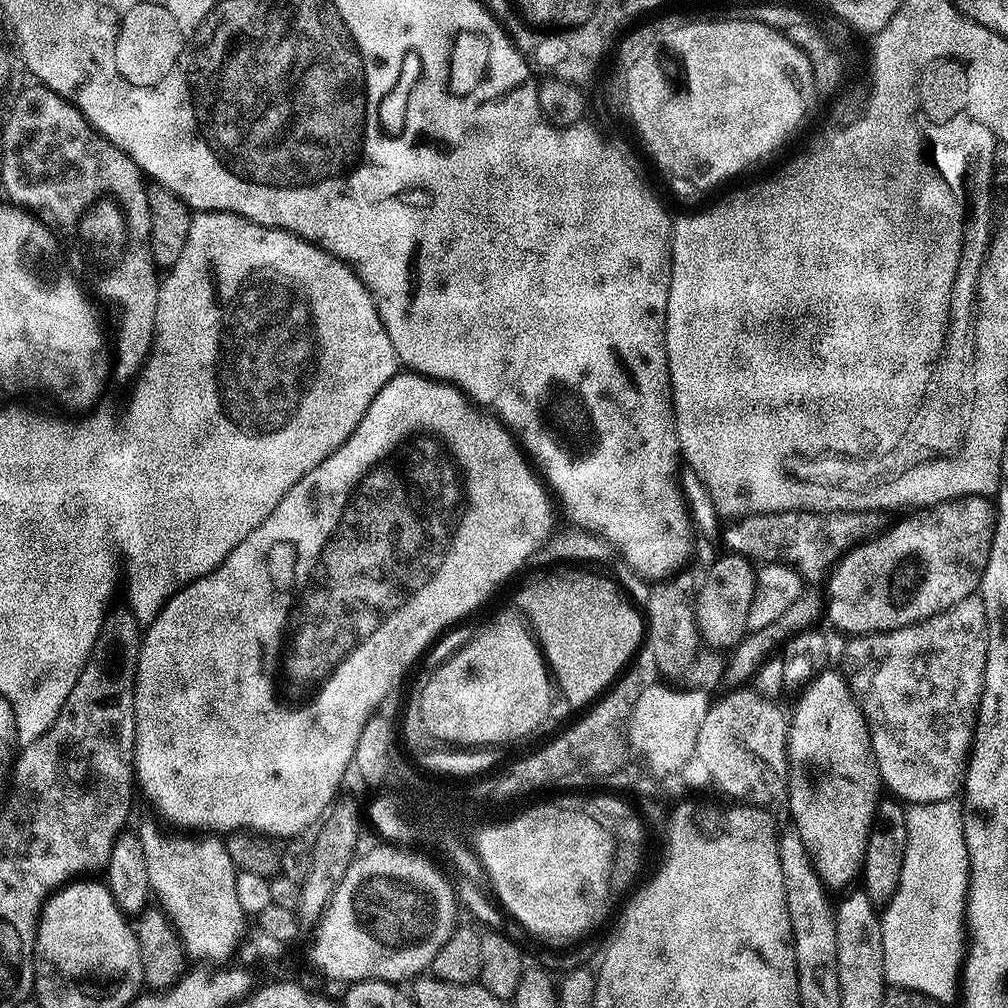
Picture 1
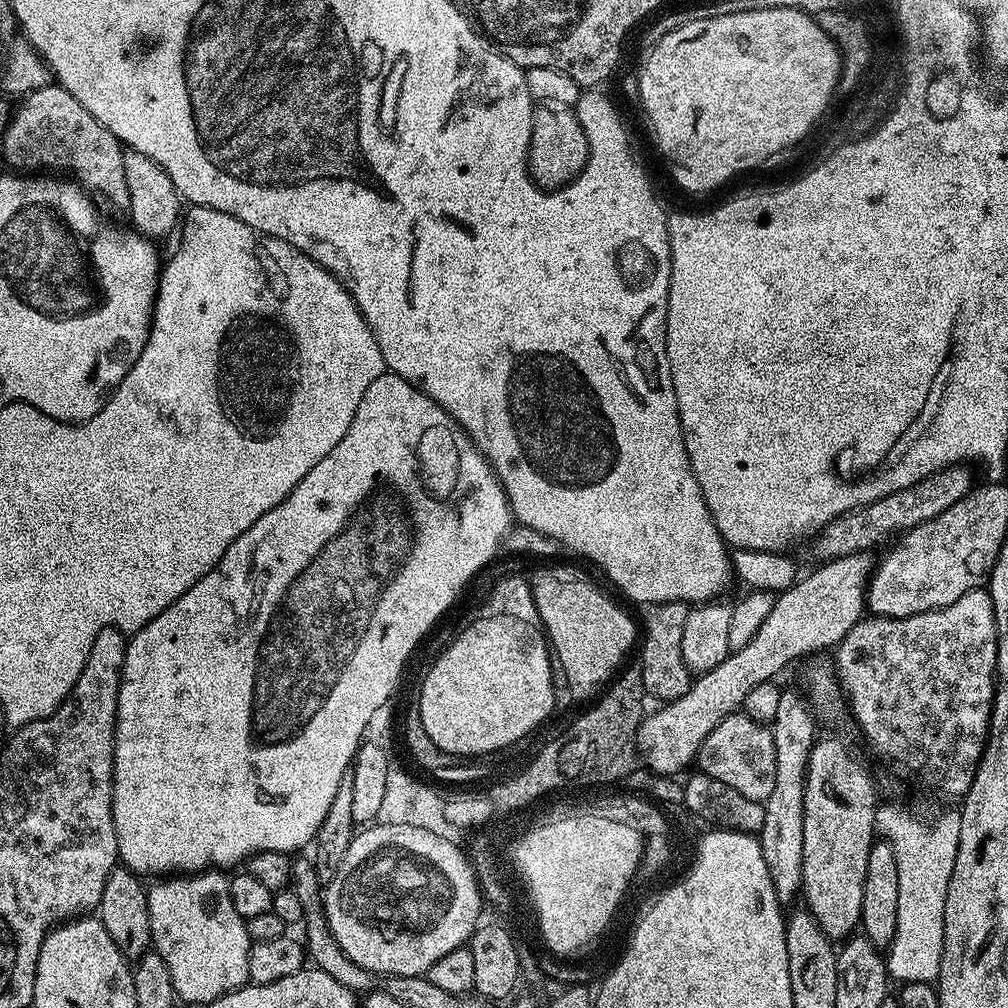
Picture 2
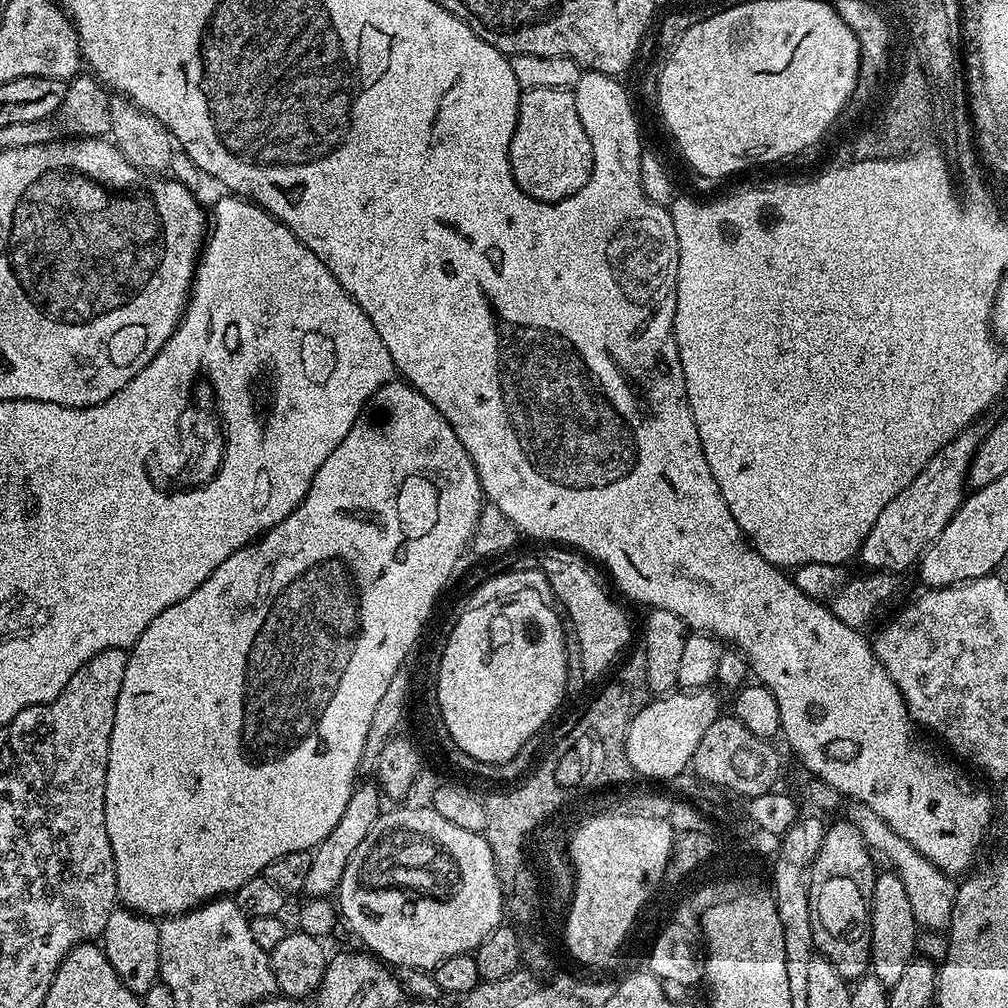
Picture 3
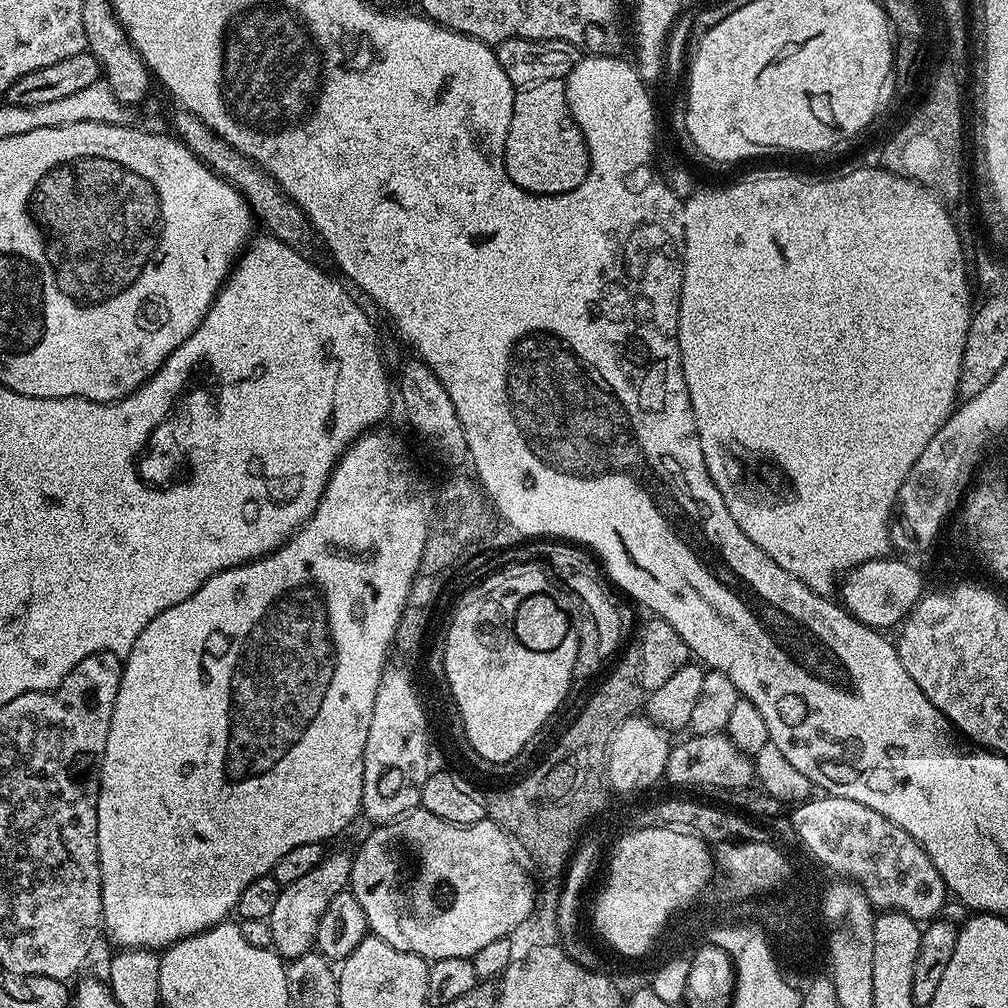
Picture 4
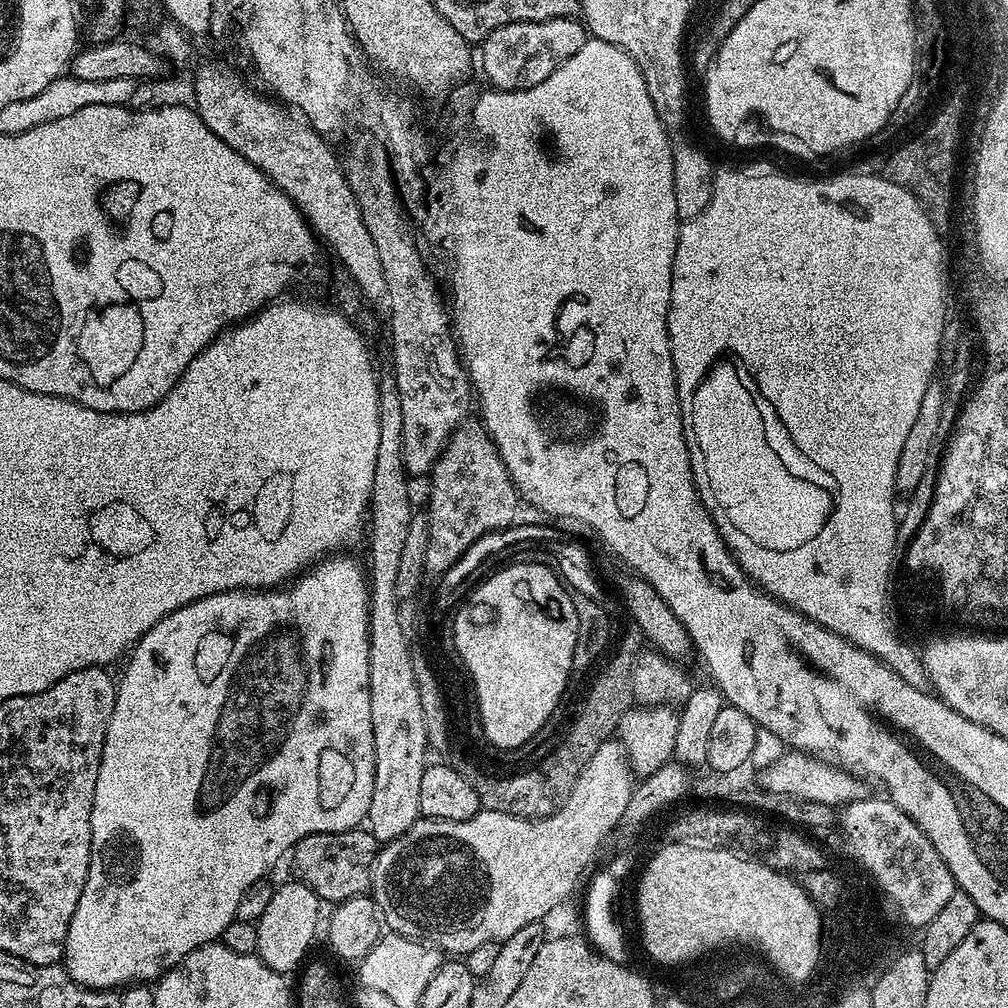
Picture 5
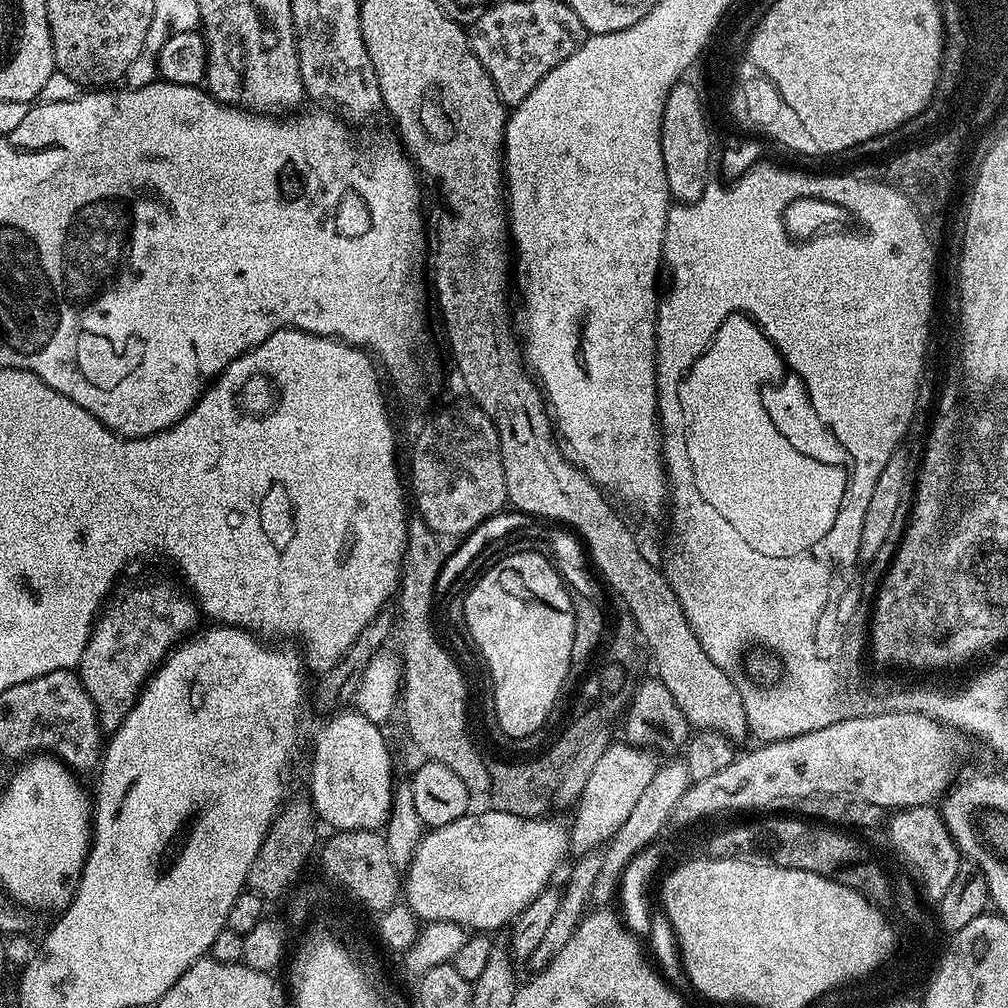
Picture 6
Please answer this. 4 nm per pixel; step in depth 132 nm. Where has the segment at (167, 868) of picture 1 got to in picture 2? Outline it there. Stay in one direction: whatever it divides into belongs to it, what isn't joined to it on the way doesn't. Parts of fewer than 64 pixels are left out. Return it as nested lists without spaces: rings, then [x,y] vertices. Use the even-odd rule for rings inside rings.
[[[205,870],[195,874],[172,874],[167,878],[157,879],[153,883],[157,884],[147,889],[150,944],[155,955],[166,962],[177,1001],[185,1000],[188,1004],[207,1006],[211,1000],[217,1000],[249,983],[248,950],[254,942],[248,937],[243,918],[230,902],[228,881],[229,877],[223,871]]]

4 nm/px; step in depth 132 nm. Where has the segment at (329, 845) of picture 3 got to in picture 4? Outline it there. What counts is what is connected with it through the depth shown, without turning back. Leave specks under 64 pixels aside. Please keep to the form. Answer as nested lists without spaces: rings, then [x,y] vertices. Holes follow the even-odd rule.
[[[329,851],[324,859],[318,862],[318,866],[314,866],[314,870],[310,870],[310,874],[298,878],[298,882],[290,882],[281,887],[278,903],[274,905],[274,910],[267,920],[272,935],[272,948],[277,956],[291,962],[317,947],[316,935],[319,922],[321,922],[326,908],[340,892],[349,887],[352,878],[352,858],[351,851]]]

